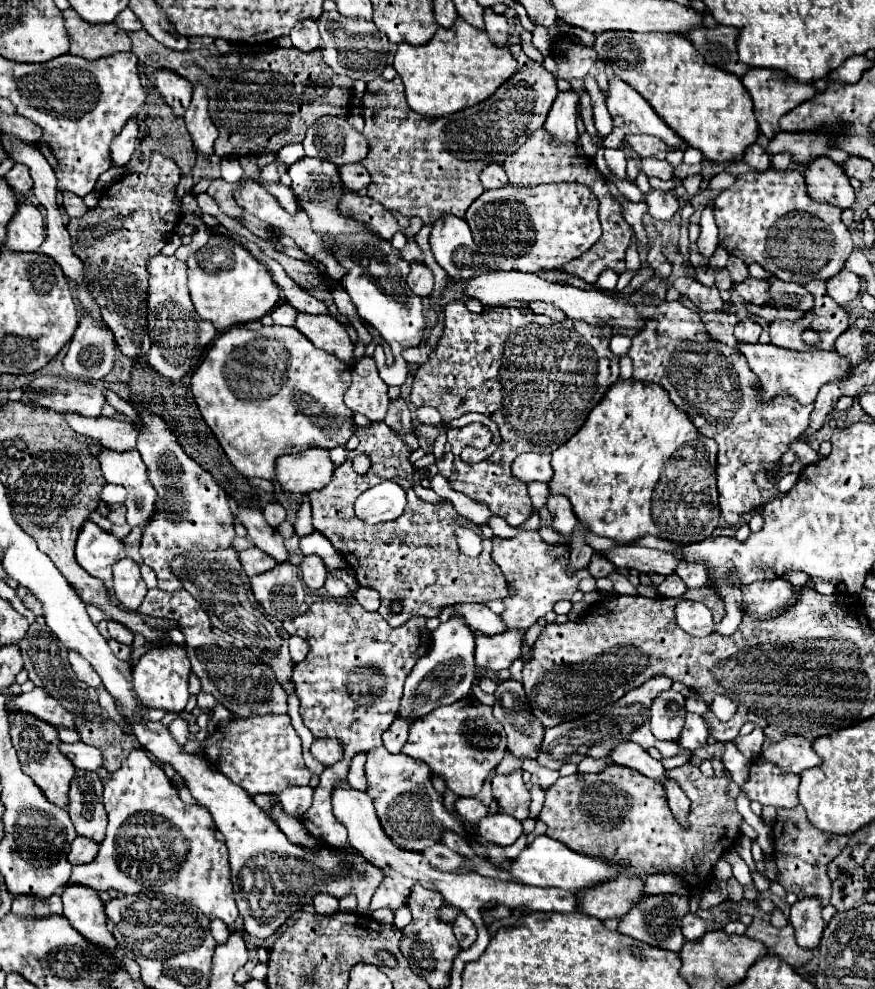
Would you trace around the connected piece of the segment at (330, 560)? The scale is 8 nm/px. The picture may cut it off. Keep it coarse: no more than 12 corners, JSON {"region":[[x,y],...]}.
{"region":[[319,531],[301,537],[303,555],[341,565],[341,555]]}

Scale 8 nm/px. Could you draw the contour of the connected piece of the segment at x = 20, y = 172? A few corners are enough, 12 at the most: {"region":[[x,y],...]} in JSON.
{"region":[[21,163],[5,175],[17,191],[27,193],[33,187],[29,169]]}

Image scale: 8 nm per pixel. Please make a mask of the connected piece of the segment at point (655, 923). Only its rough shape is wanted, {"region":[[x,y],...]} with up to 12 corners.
{"region":[[689,895],[643,897],[617,931],[679,953]]}

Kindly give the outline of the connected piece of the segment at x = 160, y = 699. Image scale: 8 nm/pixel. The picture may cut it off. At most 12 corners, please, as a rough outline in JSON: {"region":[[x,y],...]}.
{"region":[[179,645],[149,649],[133,667],[137,699],[183,711],[191,665]]}

